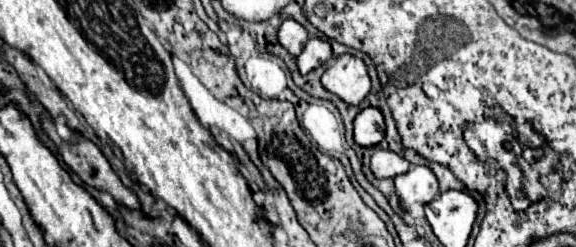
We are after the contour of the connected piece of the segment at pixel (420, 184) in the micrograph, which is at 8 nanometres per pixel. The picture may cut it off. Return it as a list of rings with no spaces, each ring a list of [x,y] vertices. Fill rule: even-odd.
[[[411,166],[409,172],[395,176],[395,188],[405,210],[409,210],[413,202],[427,204],[439,194],[437,176],[429,166]]]

